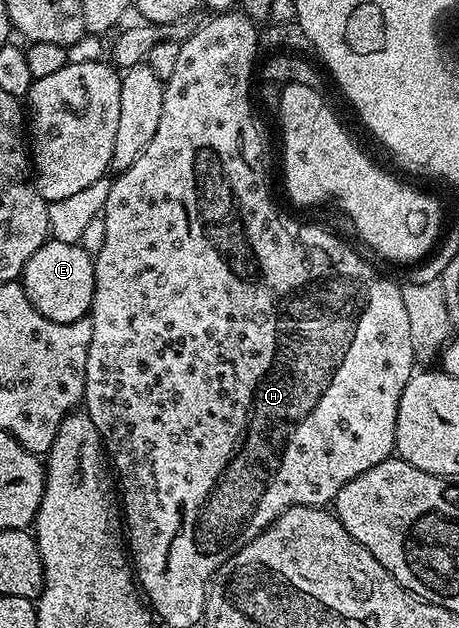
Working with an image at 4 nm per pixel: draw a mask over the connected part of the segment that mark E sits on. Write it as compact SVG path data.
M48 239L42 247L33 251L33 255L23 268L21 284L29 303L45 319L53 323L73 323L88 316L93 303L95 286L95 262L92 254L83 250L79 243L65 243Z

